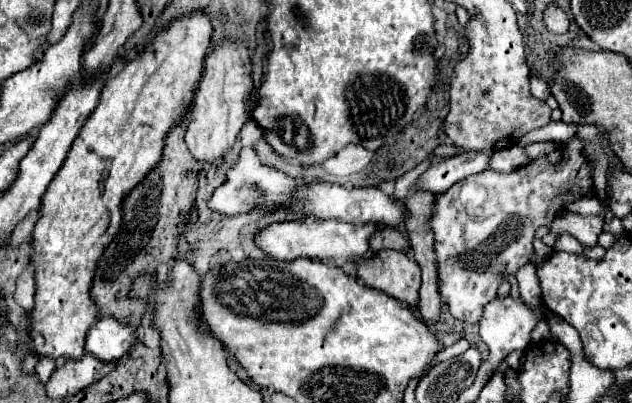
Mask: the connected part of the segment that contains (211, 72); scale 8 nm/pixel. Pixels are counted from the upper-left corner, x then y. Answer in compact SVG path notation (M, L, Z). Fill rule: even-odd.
M240 39L222 41L216 51L206 59L204 77L198 85L194 105L190 109L190 127L186 133L186 143L190 153L204 163L216 165L224 151L236 141L236 135L246 125L246 101L252 99L252 63L248 57L248 47Z

